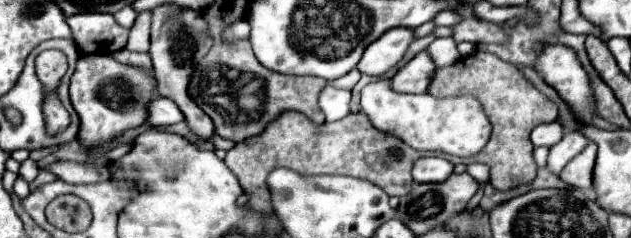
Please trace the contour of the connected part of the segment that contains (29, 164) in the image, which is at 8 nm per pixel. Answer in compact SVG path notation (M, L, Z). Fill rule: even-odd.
M29 158L29 160L25 160L23 164L21 164L21 170L19 170L19 176L25 180L25 182L33 182L35 180L35 176L37 176L37 164Z

